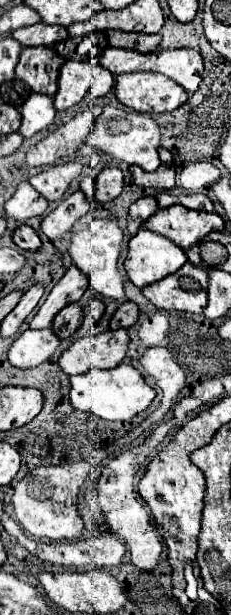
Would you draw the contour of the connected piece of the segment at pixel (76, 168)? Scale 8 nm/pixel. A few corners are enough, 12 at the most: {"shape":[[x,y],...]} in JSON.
{"shape":[[80,161],[54,165],[30,185],[48,201],[60,201],[82,171]]}

